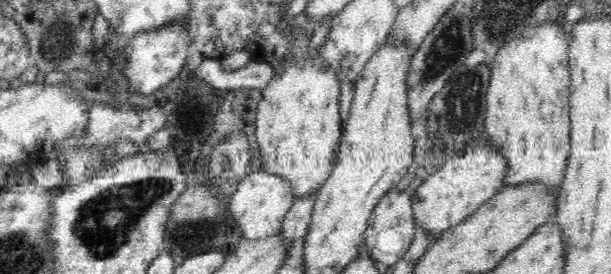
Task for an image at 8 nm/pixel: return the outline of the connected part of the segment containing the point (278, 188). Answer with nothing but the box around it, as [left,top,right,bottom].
[230,169,296,237]

